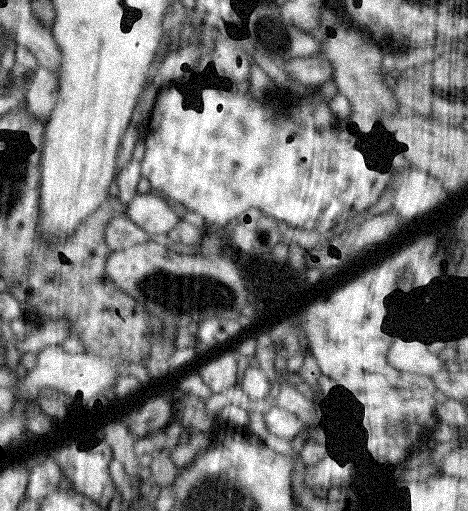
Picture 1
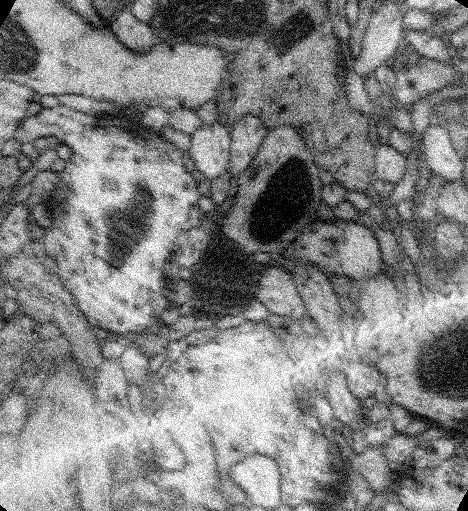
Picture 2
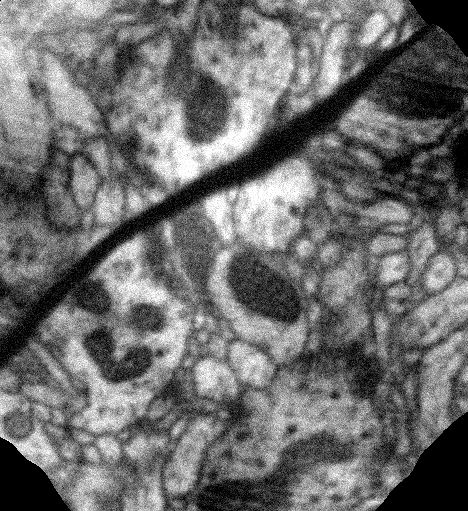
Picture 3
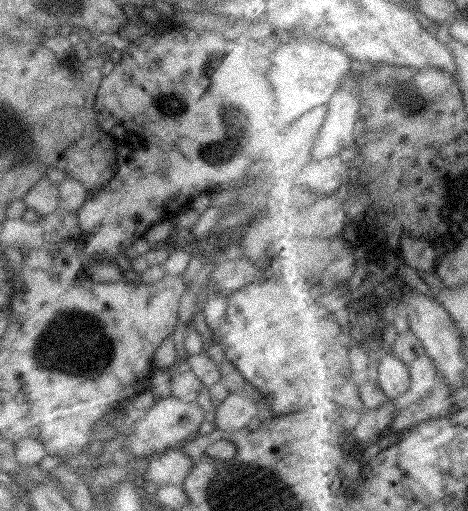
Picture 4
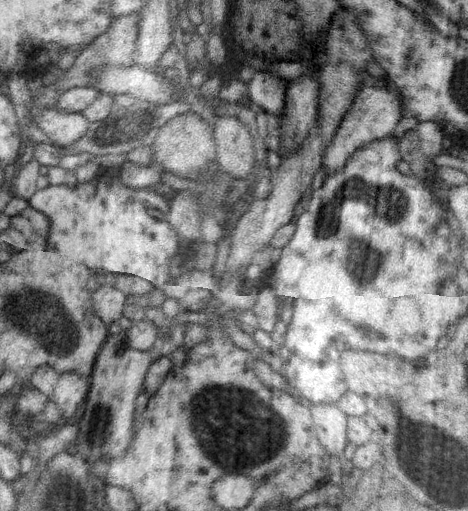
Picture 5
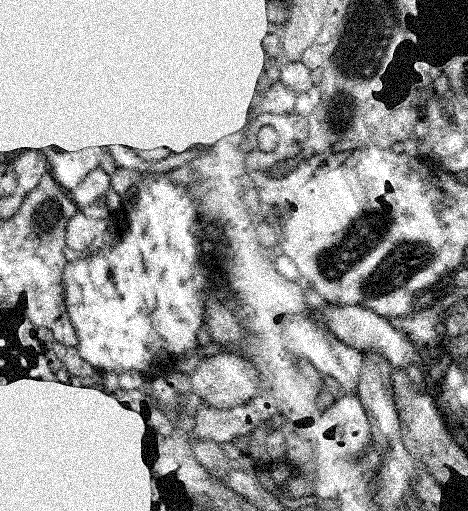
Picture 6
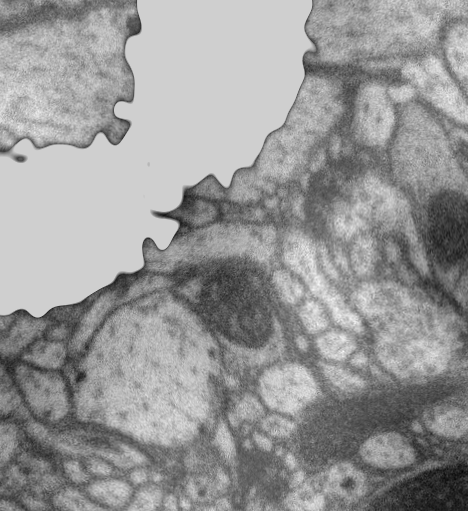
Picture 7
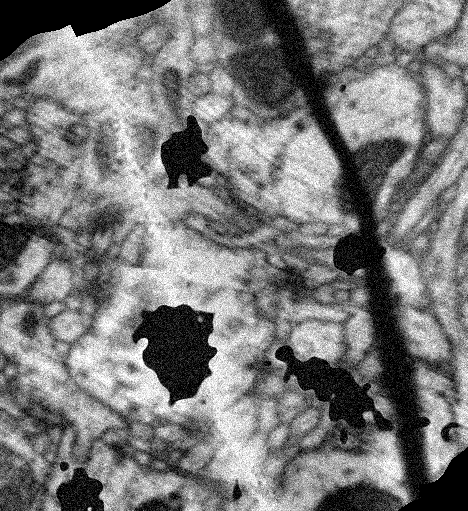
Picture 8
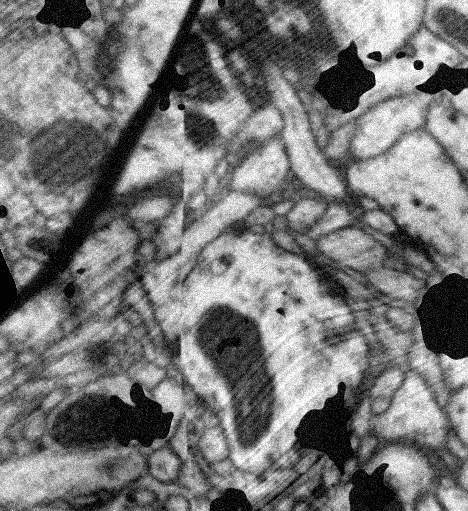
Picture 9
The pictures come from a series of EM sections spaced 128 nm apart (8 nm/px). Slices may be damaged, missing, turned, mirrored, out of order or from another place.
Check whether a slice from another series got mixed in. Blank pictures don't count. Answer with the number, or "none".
7

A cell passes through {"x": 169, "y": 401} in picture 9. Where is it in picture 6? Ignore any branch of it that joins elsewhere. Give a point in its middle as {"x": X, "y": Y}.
{"x": 88, "y": 191}

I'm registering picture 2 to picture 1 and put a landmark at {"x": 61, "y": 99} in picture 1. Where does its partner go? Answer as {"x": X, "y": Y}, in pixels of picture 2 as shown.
{"x": 153, "y": 47}

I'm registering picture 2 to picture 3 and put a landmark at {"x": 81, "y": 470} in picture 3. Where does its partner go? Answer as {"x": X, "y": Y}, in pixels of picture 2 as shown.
{"x": 43, "y": 78}

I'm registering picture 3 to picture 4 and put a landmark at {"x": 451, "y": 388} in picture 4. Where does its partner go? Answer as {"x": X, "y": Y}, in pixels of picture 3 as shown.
{"x": 451, "y": 302}

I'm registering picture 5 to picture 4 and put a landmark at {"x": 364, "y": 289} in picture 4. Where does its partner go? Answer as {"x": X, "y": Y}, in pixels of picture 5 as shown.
{"x": 152, "y": 125}

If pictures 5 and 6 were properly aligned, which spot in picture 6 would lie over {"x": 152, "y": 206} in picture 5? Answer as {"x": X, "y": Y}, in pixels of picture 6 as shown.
{"x": 179, "y": 322}

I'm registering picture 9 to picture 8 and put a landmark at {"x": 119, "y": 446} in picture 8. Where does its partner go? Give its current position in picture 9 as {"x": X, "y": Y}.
{"x": 320, "y": 483}

